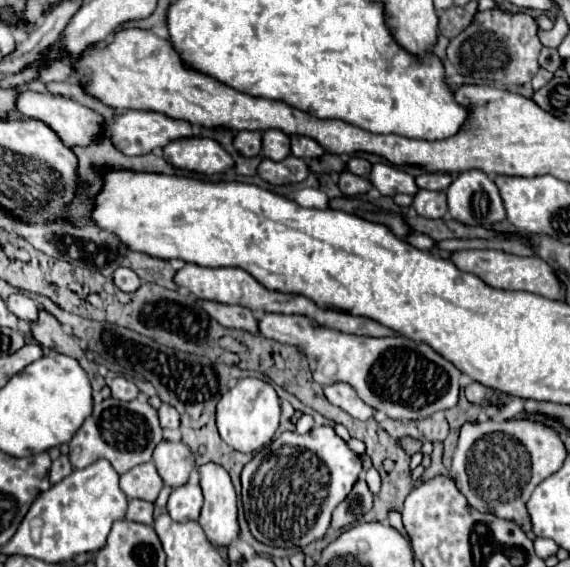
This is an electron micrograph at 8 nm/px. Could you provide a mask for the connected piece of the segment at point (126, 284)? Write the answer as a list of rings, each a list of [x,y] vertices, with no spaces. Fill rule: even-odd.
[[[127,267],[117,269],[115,275],[113,275],[113,281],[115,281],[115,285],[117,285],[121,291],[125,291],[125,293],[133,293],[133,291],[137,291],[139,285],[141,285],[141,279],[137,277],[137,273],[135,273],[133,269],[127,269]]]

